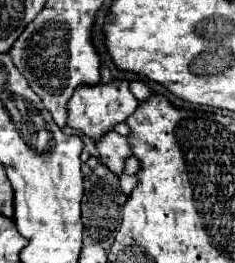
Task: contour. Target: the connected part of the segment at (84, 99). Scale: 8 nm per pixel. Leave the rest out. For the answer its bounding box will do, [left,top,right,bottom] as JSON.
[68,81,138,141]

